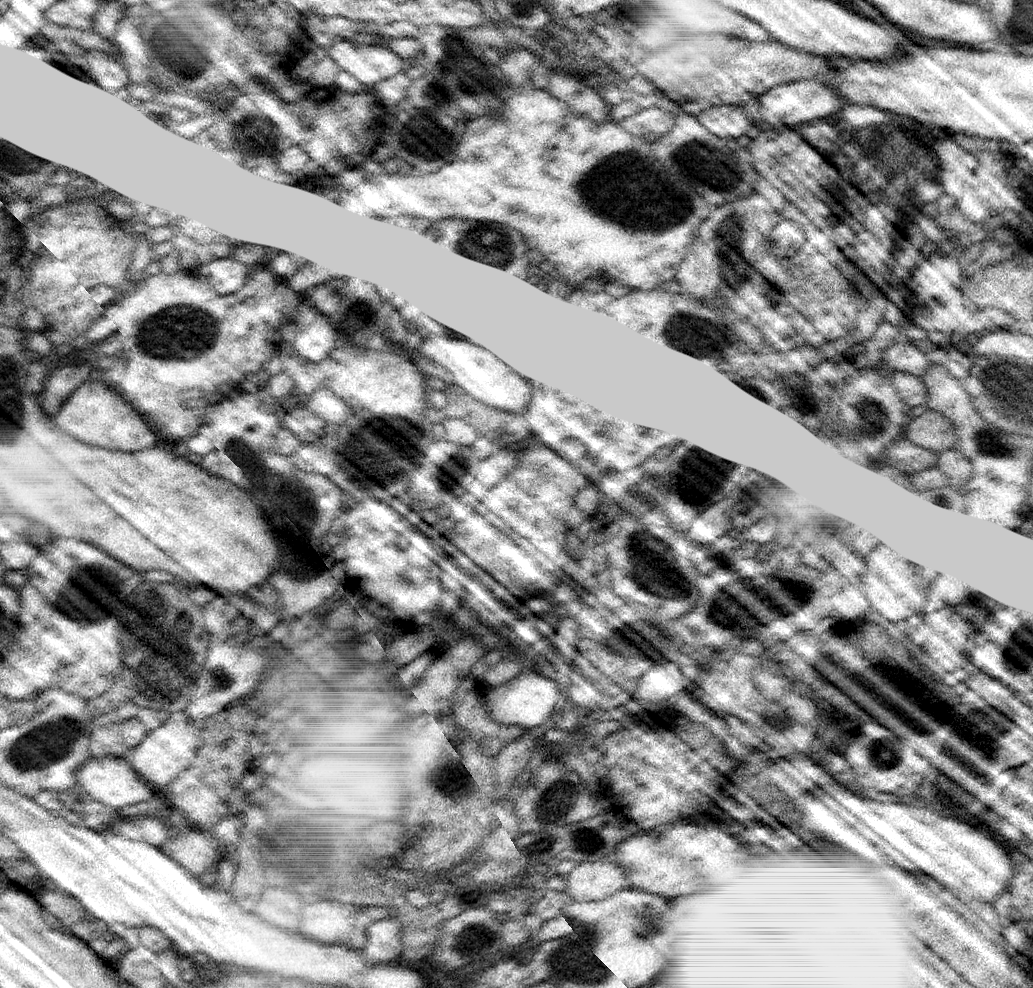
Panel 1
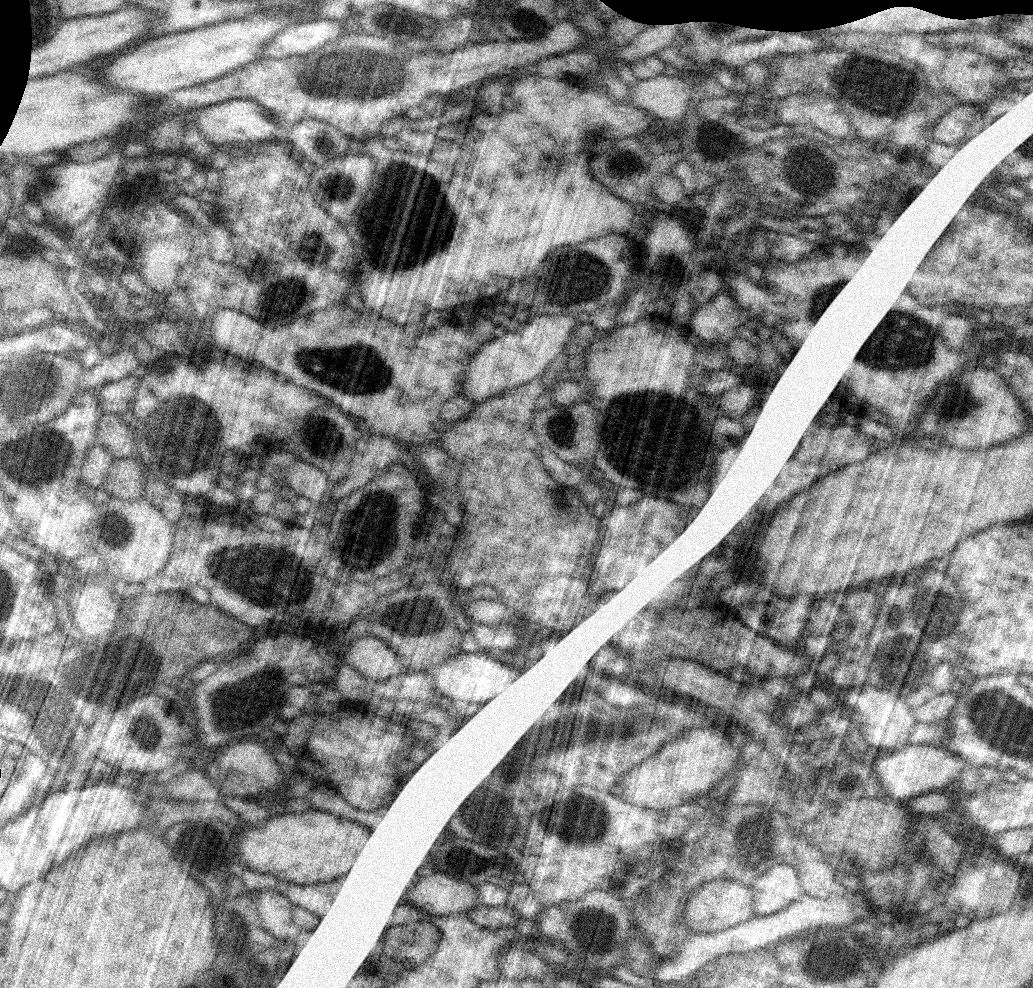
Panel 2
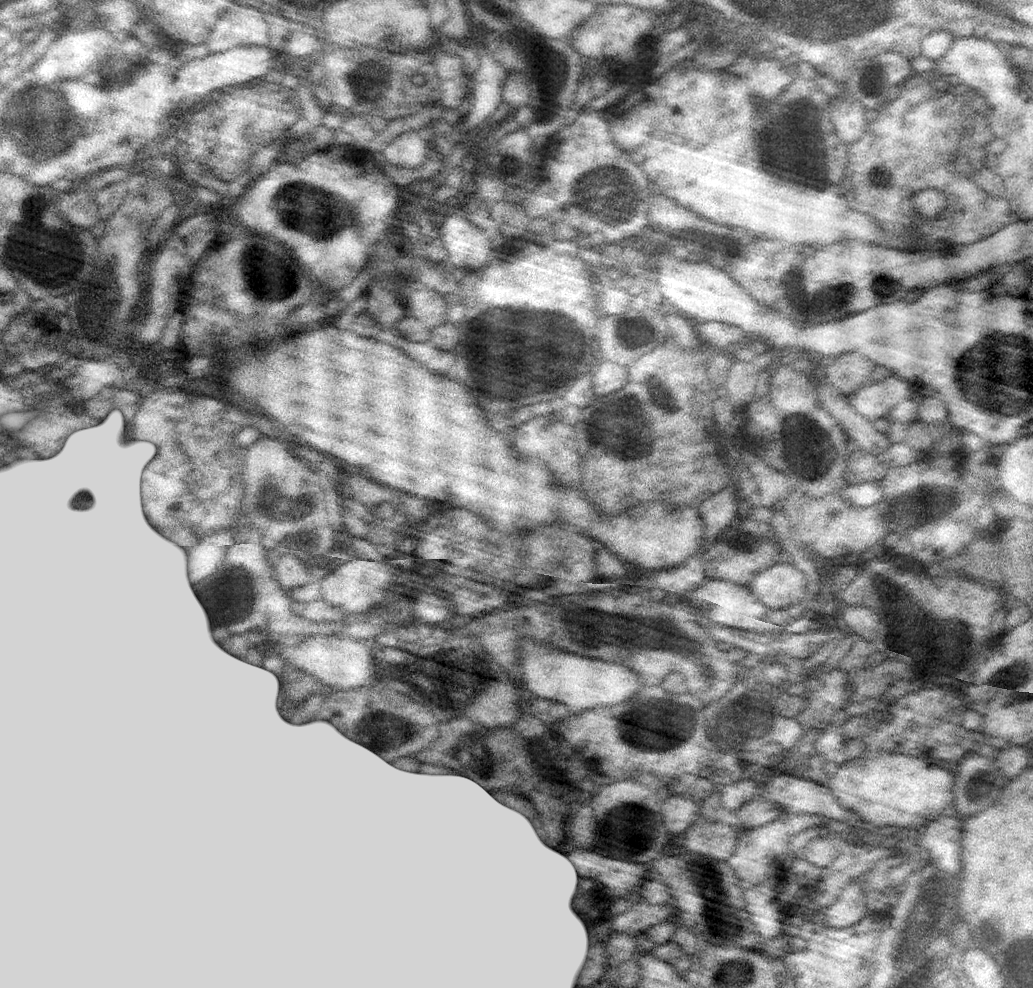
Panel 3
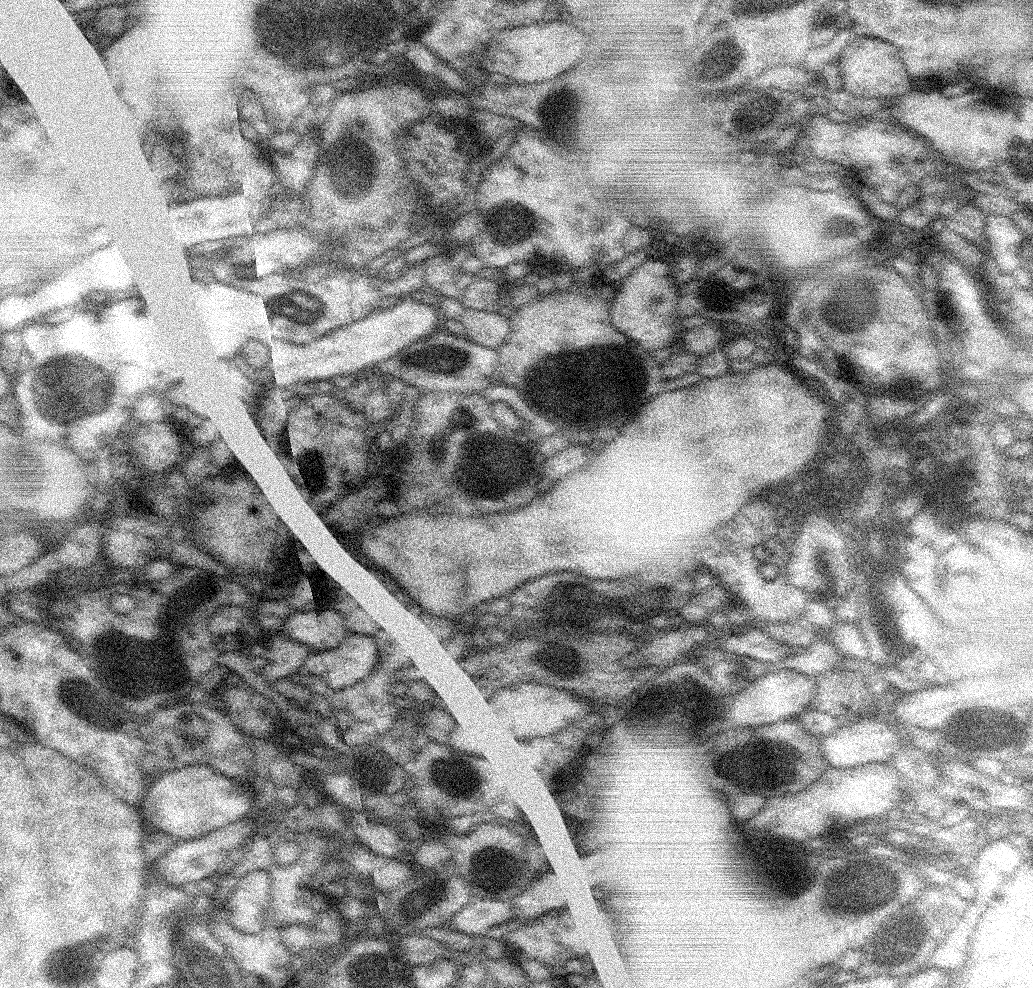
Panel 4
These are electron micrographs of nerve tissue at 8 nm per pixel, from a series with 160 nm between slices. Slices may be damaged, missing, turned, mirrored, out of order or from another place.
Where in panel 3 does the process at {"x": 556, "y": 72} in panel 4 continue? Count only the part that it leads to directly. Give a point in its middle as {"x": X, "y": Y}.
{"x": 556, "y": 13}

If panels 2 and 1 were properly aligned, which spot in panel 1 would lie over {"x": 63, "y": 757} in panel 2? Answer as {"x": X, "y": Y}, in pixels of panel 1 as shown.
{"x": 959, "y": 784}

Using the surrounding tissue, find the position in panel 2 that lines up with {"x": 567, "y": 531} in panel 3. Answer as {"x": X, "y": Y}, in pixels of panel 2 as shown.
{"x": 629, "y": 637}

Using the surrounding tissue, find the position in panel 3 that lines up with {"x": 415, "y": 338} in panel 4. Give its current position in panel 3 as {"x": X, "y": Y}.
{"x": 690, "y": 304}

